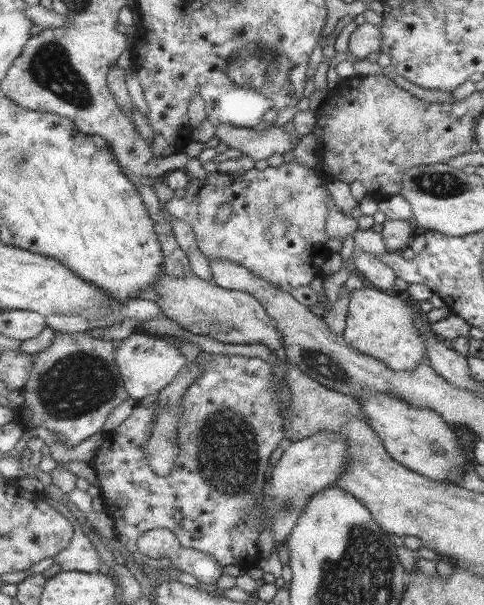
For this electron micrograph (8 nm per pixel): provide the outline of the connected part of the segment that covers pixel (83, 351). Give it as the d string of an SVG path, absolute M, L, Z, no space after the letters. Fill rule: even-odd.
M56 331L48 349L32 352L33 374L24 386L25 401L18 409L33 410L33 426L42 426L60 433L68 446L76 446L96 432L103 433L106 419L116 406L128 400L125 378L115 357L117 346L122 342L98 339L88 331L68 334Z

